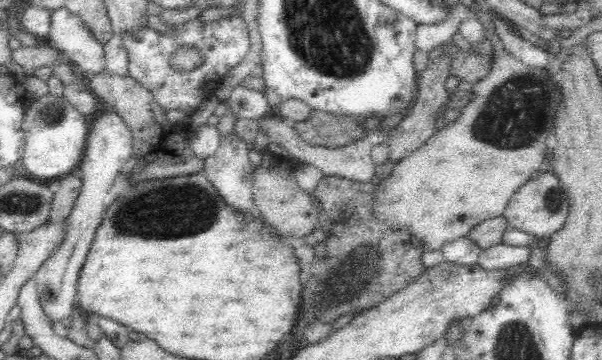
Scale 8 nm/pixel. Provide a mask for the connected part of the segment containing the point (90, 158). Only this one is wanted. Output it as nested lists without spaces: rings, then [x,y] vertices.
[[[107,112],[99,116],[87,134],[87,142],[81,162],[78,164],[78,177],[81,190],[74,200],[69,214],[64,218],[64,233],[60,243],[49,256],[36,268],[34,280],[38,297],[51,324],[70,318],[76,305],[76,286],[82,264],[86,261],[88,250],[94,239],[97,225],[109,202],[109,190],[121,173],[121,168],[133,155],[134,139],[123,119],[116,112]]]

